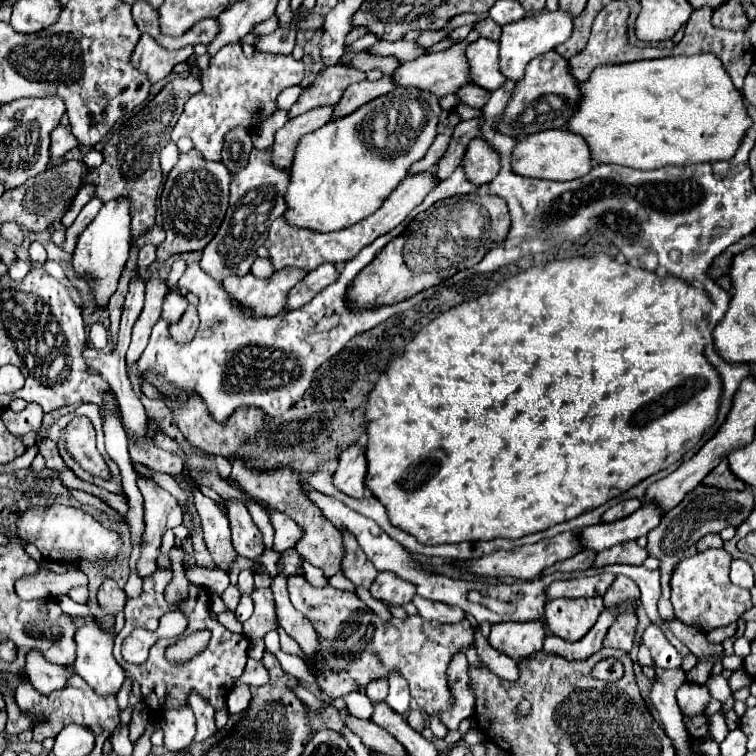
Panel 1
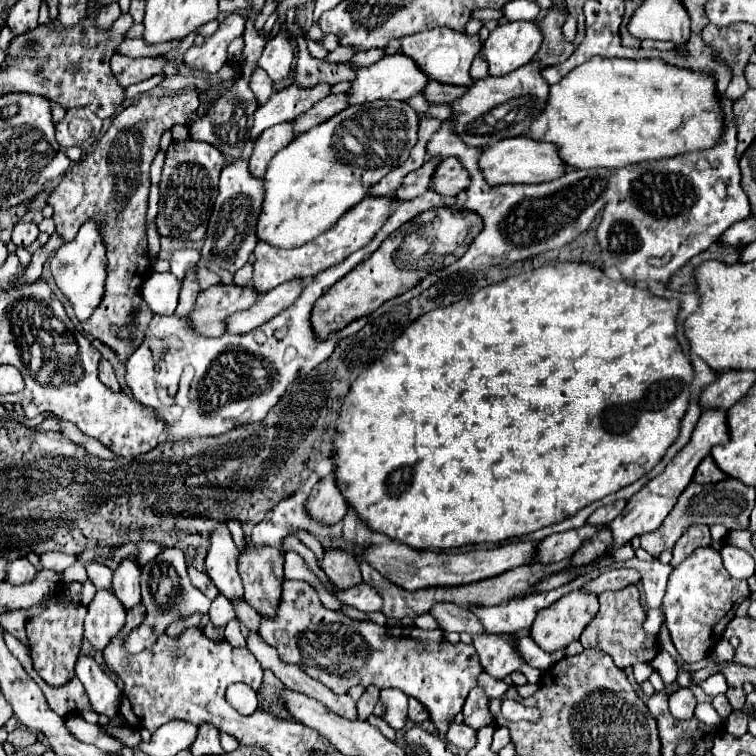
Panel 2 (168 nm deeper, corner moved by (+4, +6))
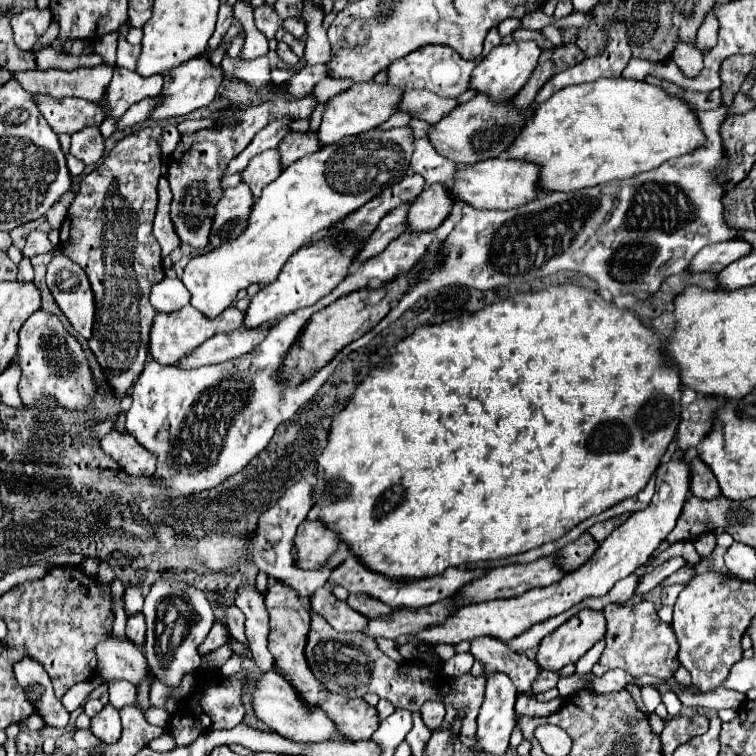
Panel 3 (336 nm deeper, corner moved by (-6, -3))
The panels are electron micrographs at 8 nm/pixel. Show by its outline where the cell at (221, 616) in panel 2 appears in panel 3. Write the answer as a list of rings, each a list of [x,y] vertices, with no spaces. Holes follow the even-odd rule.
[[[216,621],[216,623],[214,623],[214,627],[210,629],[208,637],[204,639],[204,643],[202,643],[200,647],[198,647],[198,651],[206,655],[206,653],[210,653],[210,651],[214,651],[214,649],[222,647],[224,643],[228,643],[228,639],[230,639],[230,633],[228,633],[228,627]]]

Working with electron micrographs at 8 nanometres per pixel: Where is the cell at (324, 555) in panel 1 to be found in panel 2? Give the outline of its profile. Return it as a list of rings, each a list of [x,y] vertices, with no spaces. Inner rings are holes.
[[[326,550],[322,570],[330,578],[330,582],[340,590],[348,590],[362,582],[362,574],[354,554],[344,550]]]

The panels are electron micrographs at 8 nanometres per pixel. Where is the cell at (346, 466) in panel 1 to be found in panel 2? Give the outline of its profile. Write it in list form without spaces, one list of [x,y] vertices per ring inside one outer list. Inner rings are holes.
[[[328,474],[320,484],[316,484],[304,504],[306,514],[324,524],[324,526],[334,526],[338,524],[344,514],[348,512],[348,504],[344,502],[344,496],[340,494],[338,486],[334,484],[334,476]]]

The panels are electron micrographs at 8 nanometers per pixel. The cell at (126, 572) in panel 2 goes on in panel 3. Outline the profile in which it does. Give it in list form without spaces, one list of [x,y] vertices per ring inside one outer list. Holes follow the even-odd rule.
[[[134,613],[128,617],[126,623],[126,637],[132,639],[136,645],[144,643],[144,633],[146,633],[146,621],[142,613]]]

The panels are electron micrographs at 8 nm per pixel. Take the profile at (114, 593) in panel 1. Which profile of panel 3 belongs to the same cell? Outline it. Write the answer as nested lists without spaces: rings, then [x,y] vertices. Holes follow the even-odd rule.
[[[108,635],[96,645],[98,675],[102,679],[128,679],[130,683],[140,683],[146,677],[146,657],[128,639]]]

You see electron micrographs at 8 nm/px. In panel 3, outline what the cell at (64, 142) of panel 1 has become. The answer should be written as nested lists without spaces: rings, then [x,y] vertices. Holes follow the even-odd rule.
[[[98,125],[84,127],[76,133],[72,133],[72,143],[70,143],[70,155],[78,157],[86,165],[96,165],[100,157],[104,155],[104,135],[100,133]]]

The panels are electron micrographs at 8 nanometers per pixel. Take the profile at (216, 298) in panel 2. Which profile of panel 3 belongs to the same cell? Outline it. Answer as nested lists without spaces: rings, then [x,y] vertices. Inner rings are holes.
[[[186,305],[184,309],[176,313],[158,313],[154,319],[154,327],[150,331],[150,355],[158,359],[160,363],[180,363],[194,349],[198,349],[210,335],[228,333],[228,331],[242,329],[242,327],[244,327],[244,311],[236,309],[234,305],[230,305],[226,311],[222,311],[214,319],[202,315],[192,305]]]

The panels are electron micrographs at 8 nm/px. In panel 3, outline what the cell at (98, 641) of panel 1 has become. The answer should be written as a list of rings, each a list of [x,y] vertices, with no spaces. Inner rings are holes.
[[[106,703],[104,709],[96,717],[92,717],[92,727],[90,729],[102,741],[116,743],[120,739],[120,731],[122,731],[120,711],[112,703]]]

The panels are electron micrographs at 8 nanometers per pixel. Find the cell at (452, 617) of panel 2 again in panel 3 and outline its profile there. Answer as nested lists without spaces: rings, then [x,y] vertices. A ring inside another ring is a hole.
[[[476,637],[470,641],[470,653],[474,655],[474,659],[482,661],[486,665],[486,673],[490,671],[502,671],[506,675],[510,675],[510,679],[514,681],[514,685],[518,687],[518,691],[530,691],[532,681],[538,677],[540,673],[540,665],[526,657],[526,655],[518,655],[516,651],[512,651],[504,641],[496,639],[496,637]]]

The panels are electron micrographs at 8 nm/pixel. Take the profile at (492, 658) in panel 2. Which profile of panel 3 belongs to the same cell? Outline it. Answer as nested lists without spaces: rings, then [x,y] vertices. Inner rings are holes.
[[[486,675],[486,699],[478,713],[478,747],[494,755],[508,751],[508,739],[514,729],[514,703],[518,691],[508,675]]]

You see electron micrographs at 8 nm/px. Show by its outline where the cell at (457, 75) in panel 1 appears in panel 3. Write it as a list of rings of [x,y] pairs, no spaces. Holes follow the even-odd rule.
[[[356,83],[350,89],[346,89],[344,93],[332,97],[328,101],[328,107],[322,115],[322,125],[318,131],[320,143],[336,143],[340,141],[344,135],[358,135],[362,131],[368,131],[372,127],[382,125],[390,115],[394,115],[400,107],[400,101],[404,97],[406,91],[402,91],[402,87],[390,85],[390,83]]]

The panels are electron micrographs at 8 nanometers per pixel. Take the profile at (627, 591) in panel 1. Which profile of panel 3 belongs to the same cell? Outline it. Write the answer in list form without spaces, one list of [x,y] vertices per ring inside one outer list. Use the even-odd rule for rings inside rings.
[[[642,601],[636,605],[618,605],[610,603],[604,607],[604,615],[608,621],[608,633],[606,633],[606,649],[598,663],[594,665],[594,675],[604,675],[610,669],[624,669],[632,677],[640,675],[654,675],[658,679],[668,679],[678,669],[678,641],[670,625],[666,625],[652,601]]]

